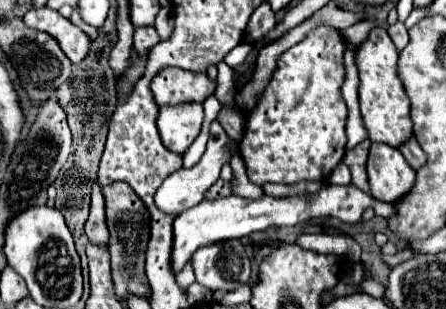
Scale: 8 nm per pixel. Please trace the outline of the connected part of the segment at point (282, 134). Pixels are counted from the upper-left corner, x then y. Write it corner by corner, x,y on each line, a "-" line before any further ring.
320,26
312,30
302,42
286,50
276,60
276,70
272,72
272,78
268,80
268,86
264,86
262,94
258,96
258,102
252,110
246,114
244,124
244,136
238,144
238,152
244,158
246,172
250,182
264,186
268,182
278,184
298,184
304,180
328,180
332,170
340,164
344,156
346,146
346,104
340,94
340,86
344,80
344,66
342,66
342,54
344,54
344,40
338,30

